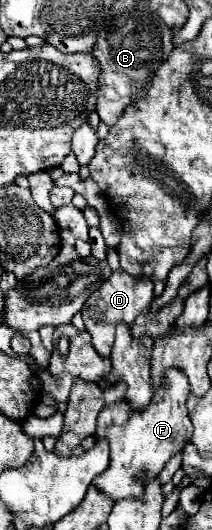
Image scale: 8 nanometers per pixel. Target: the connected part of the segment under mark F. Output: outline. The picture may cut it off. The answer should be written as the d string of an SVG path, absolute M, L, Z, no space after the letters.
M172 367L164 373L162 385L156 389L150 405L144 409L132 409L126 399L118 403L110 403L100 411L96 437L106 437L110 441L110 465L100 477L96 477L94 485L110 495L114 501L124 497L140 497L144 493L142 483L134 479L134 475L142 469L148 471L148 477L154 477L162 471L170 457L174 457L180 449L184 449L186 441L192 435L192 423L186 411L186 399L190 395L188 377L184 371Z

